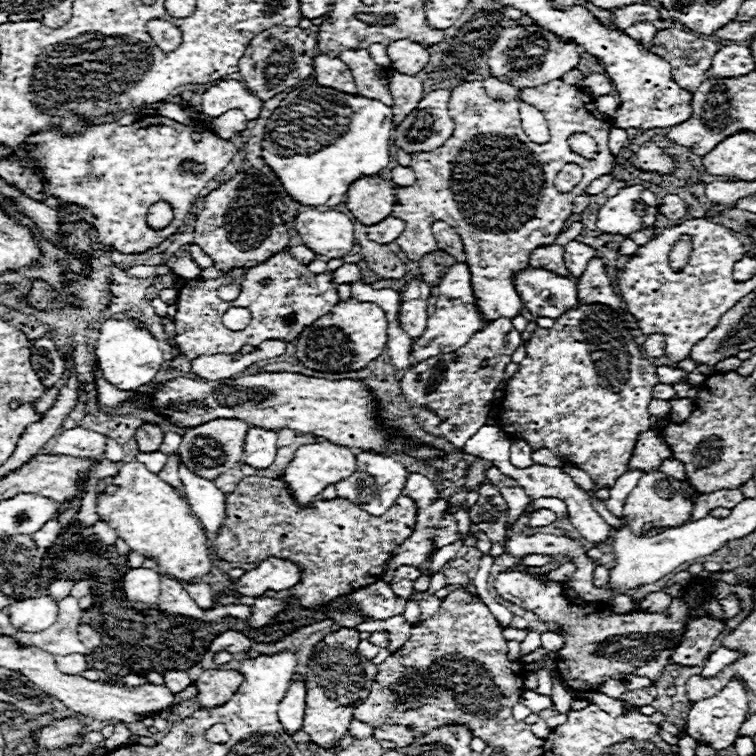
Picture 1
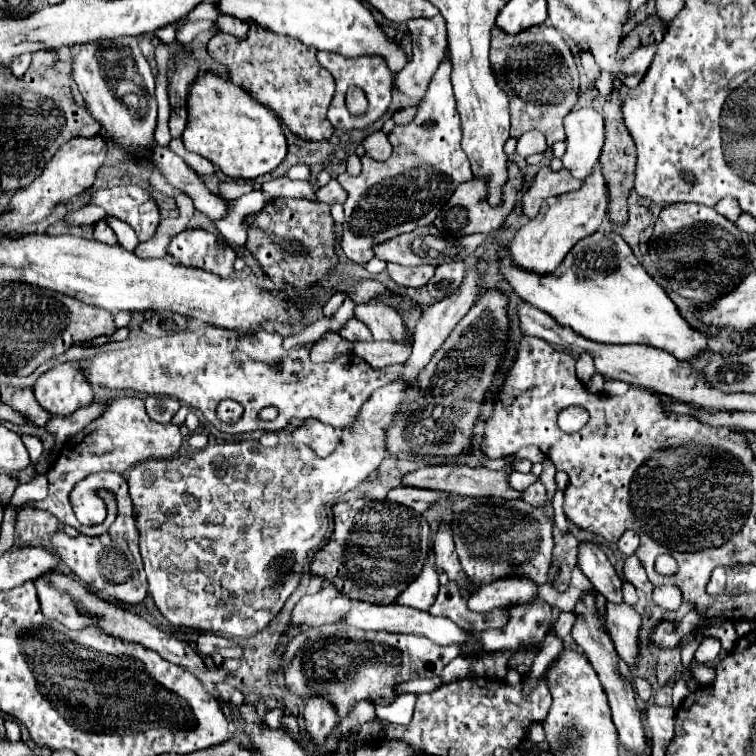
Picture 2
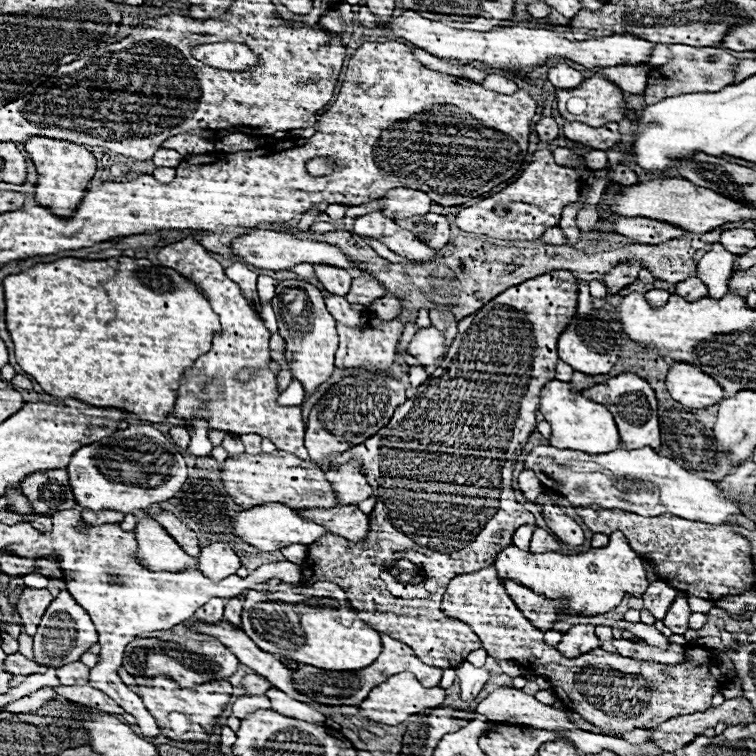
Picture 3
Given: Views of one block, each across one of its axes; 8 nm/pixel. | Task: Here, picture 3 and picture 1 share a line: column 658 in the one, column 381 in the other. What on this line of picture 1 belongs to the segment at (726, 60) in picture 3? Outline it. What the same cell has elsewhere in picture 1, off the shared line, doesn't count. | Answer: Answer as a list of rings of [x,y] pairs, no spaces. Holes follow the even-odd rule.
[[[344,50],[338,58],[348,64],[358,94],[372,96],[374,100],[384,100],[384,104],[392,106],[388,70],[378,66],[368,50]]]

